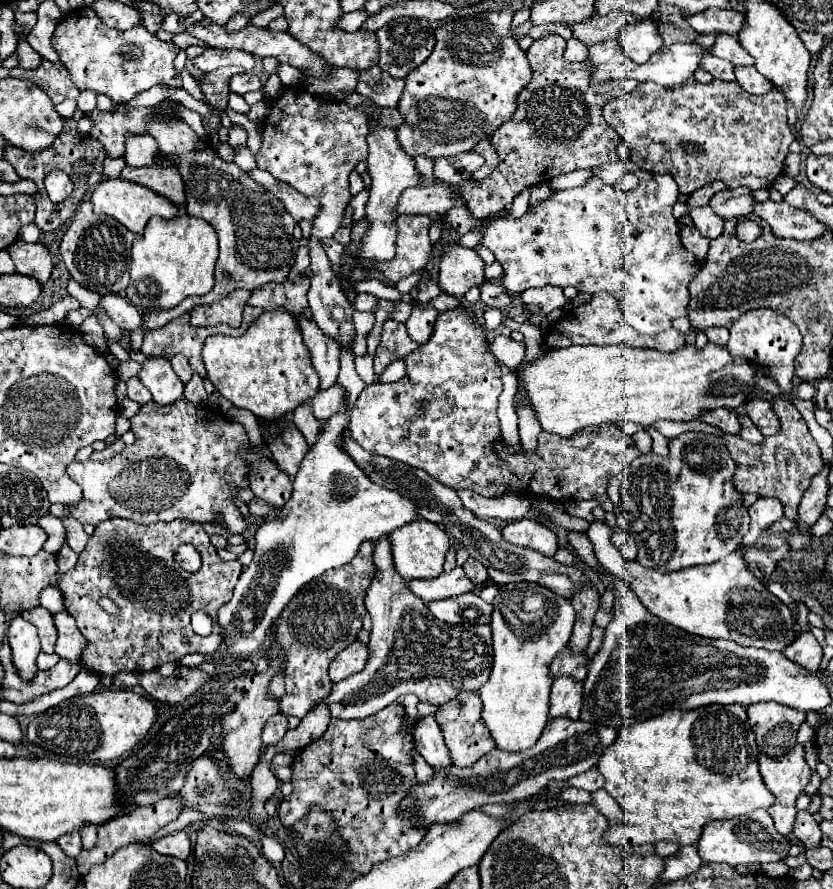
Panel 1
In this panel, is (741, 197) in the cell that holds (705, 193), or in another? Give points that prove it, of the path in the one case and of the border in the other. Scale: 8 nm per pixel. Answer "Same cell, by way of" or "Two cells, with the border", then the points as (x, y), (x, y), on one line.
Two cells, with the border (708, 206), (709, 201), (712, 199), (712, 196), (715, 196), (718, 192), (727, 189)

